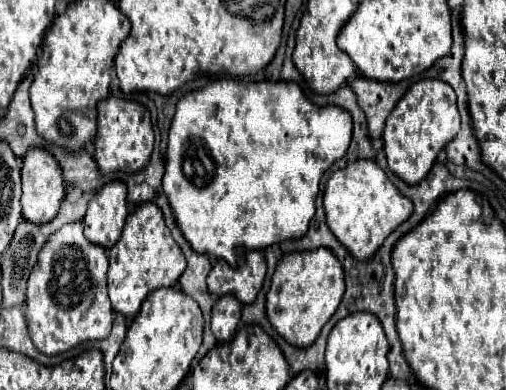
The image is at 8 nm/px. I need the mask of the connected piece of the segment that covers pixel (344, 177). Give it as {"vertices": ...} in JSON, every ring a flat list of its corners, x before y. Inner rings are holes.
{"vertices":[[371,159,353,161,351,165,335,171,323,193,323,207,331,233,347,247,353,257,369,259,403,221,413,213,413,205,399,189,387,179,385,171]]}

